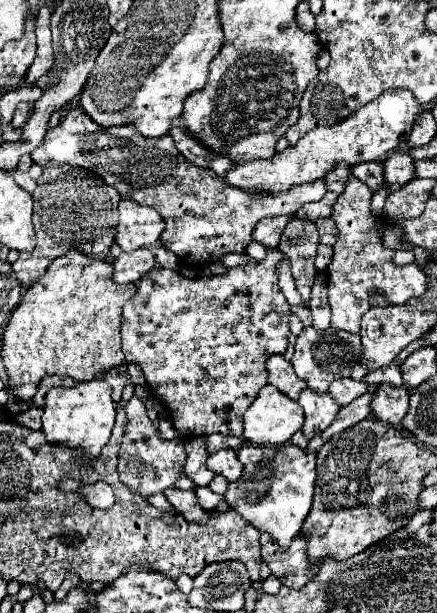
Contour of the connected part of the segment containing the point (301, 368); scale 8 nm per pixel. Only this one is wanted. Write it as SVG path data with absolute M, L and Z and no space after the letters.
M312 325L304 327L304 331L298 335L296 345L294 345L296 353L292 357L292 367L296 371L296 375L300 379L304 379L310 389L318 391L318 393L328 393L328 387L332 381L348 377L350 369L360 363L358 357L362 357L362 343L360 337L356 333L346 333L340 329L326 329L326 331L318 331Z

